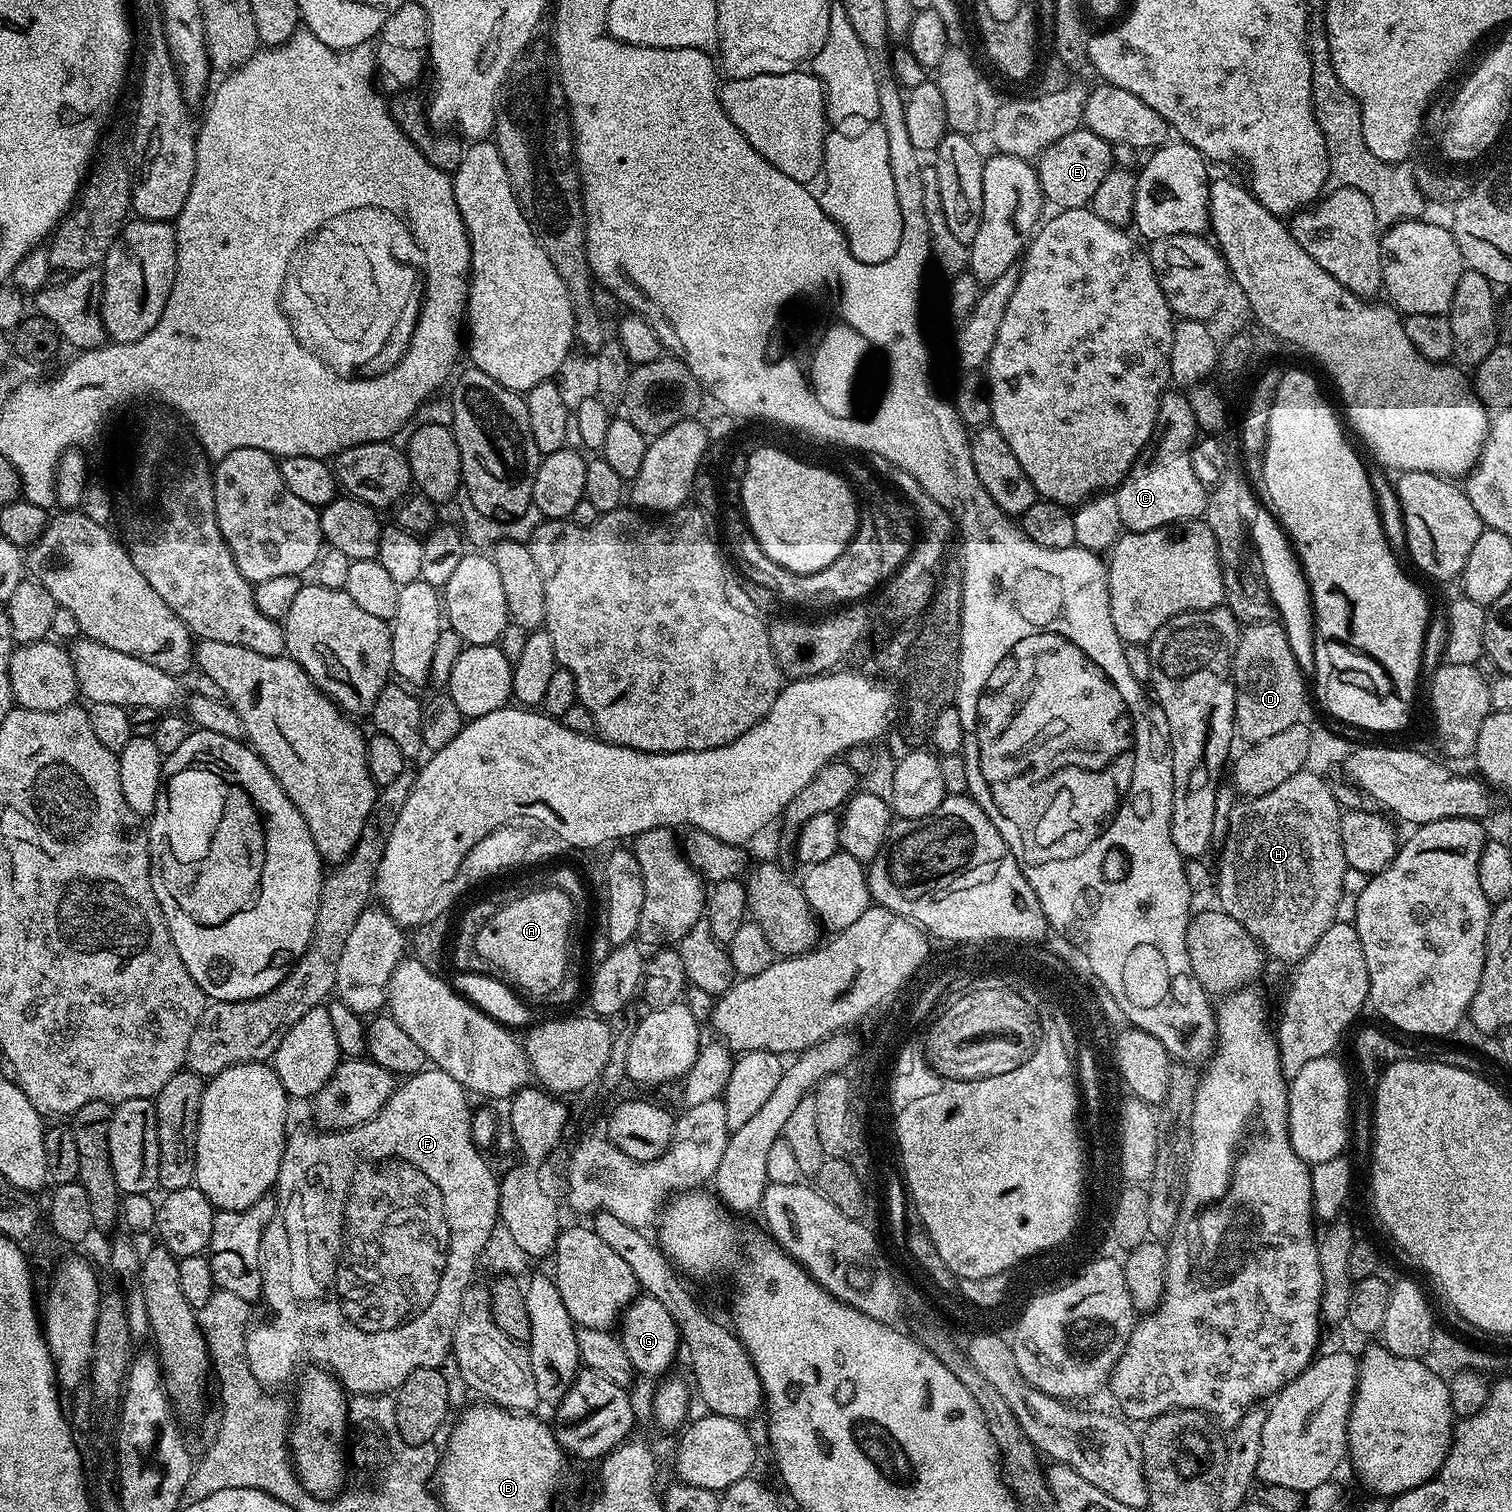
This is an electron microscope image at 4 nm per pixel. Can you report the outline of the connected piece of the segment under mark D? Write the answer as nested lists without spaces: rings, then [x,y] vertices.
[[[1273,622],[1270,624],[1250,624],[1241,627],[1238,646],[1234,650],[1234,658],[1232,659],[1232,681],[1236,687],[1236,736],[1239,739],[1244,739],[1243,743],[1245,745],[1257,744],[1262,742],[1262,738],[1271,738],[1273,734],[1278,734],[1290,726],[1301,723],[1303,716],[1300,715],[1304,712],[1304,684],[1306,684],[1306,678],[1302,674],[1298,662],[1294,662],[1294,650],[1290,650],[1290,638],[1286,638],[1286,630],[1283,624]]]

